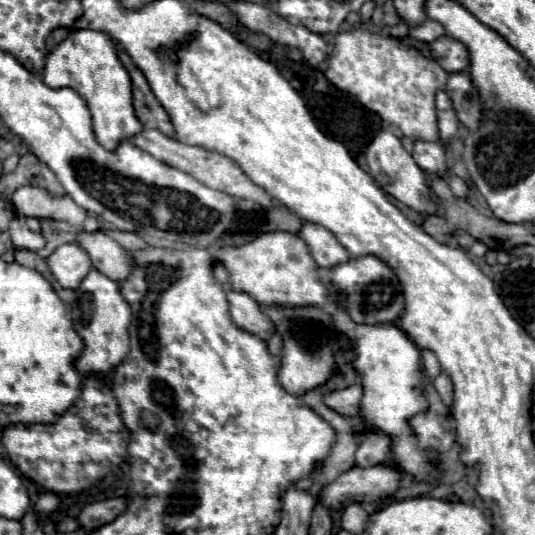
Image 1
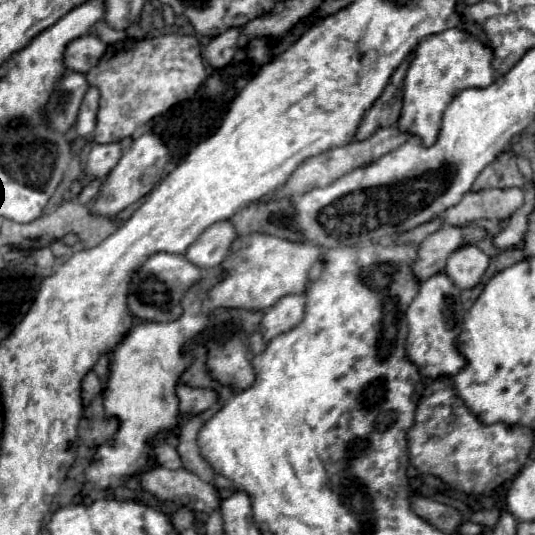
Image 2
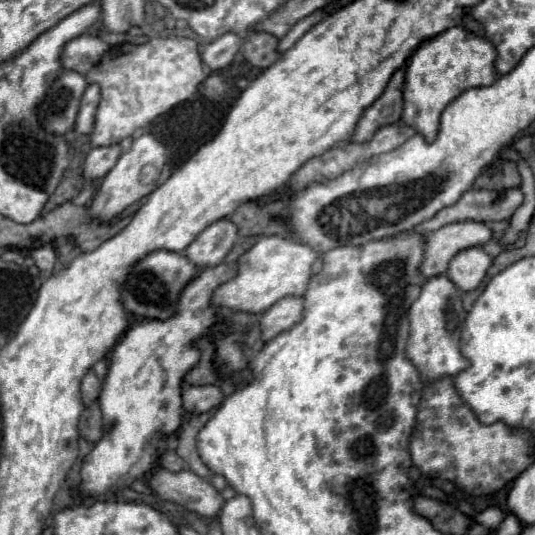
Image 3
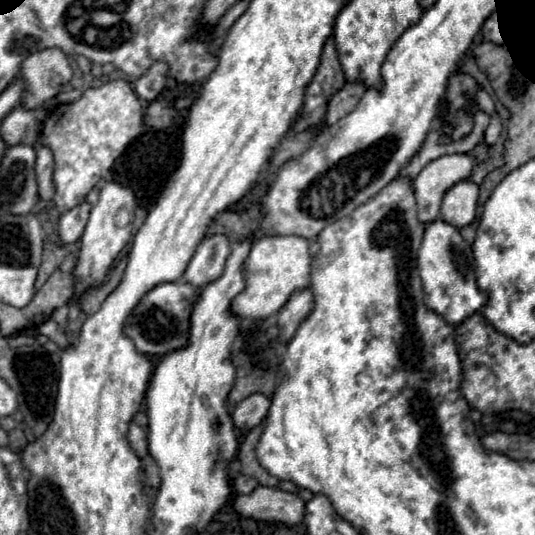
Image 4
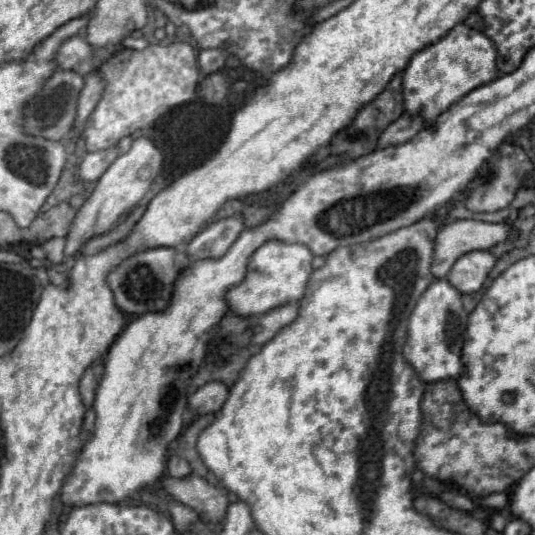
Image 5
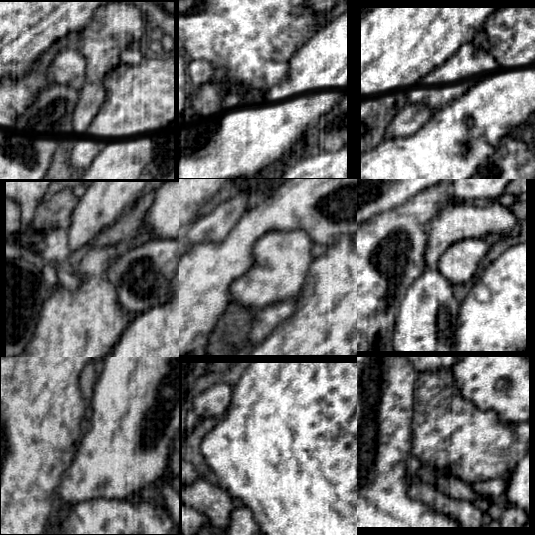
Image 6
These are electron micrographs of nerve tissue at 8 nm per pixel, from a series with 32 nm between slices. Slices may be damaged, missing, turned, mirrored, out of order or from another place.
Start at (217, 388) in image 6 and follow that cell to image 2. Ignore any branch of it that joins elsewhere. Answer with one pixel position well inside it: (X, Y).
(193, 401)

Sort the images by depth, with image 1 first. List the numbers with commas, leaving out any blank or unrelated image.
1, 2, 3, 4, 5, 6

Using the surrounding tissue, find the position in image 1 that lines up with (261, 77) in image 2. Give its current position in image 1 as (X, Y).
(273, 77)

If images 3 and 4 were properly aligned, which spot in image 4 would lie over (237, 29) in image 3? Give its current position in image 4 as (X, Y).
(161, 52)

